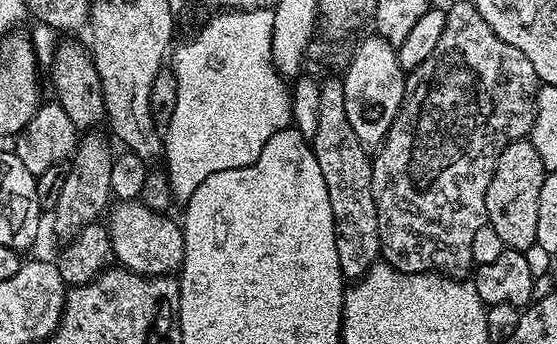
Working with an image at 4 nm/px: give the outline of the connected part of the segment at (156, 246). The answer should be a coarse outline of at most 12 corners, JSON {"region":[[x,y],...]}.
{"region":[[137,199],[110,209],[111,255],[142,276],[182,268],[170,215]]}

